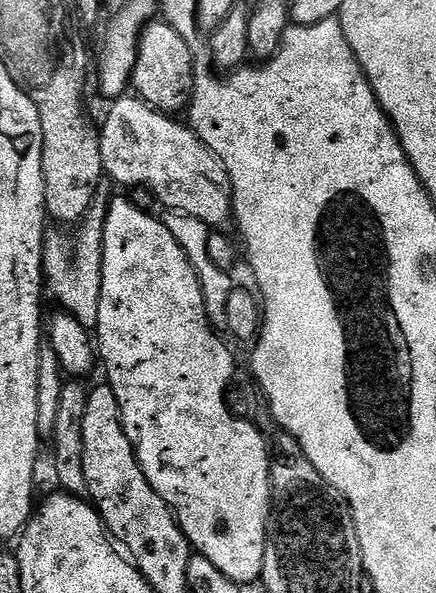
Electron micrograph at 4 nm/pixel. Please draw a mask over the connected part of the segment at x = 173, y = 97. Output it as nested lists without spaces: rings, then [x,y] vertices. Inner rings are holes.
[[[153,21],[144,28],[136,47],[136,64],[132,70],[131,86],[148,106],[161,113],[183,112],[193,99],[196,68],[184,38],[168,23]]]

